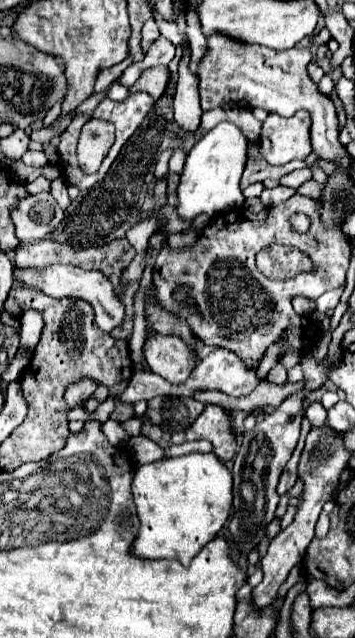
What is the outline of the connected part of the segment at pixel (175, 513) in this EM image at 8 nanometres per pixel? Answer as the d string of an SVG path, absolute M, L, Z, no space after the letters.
M187 453L181 457L159 459L135 469L133 477L133 501L139 515L139 531L131 543L131 553L143 559L179 559L185 565L195 557L203 545L207 545L219 529L227 523L231 511L231 473L213 453Z

